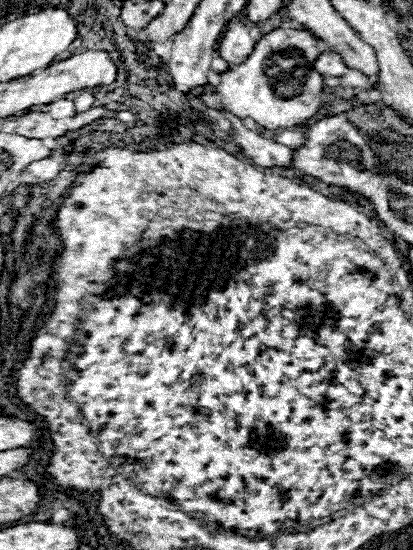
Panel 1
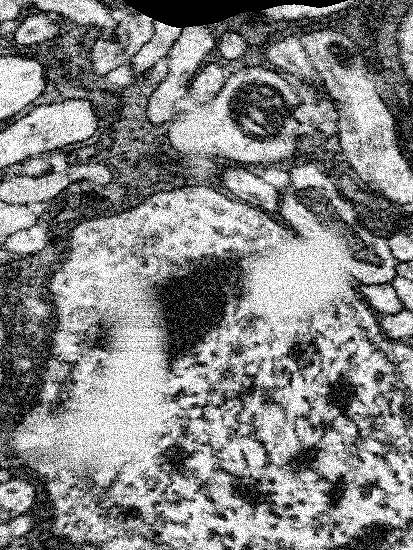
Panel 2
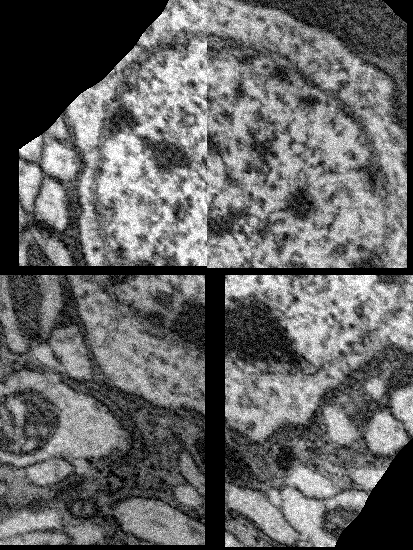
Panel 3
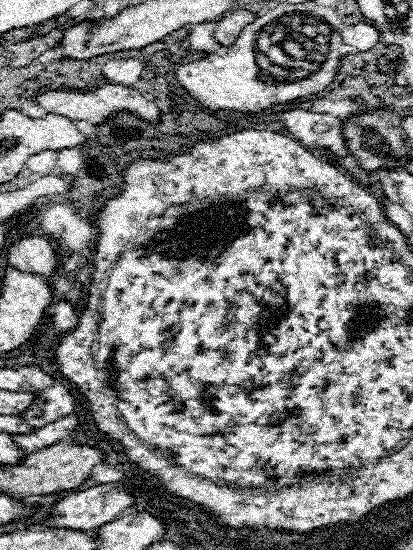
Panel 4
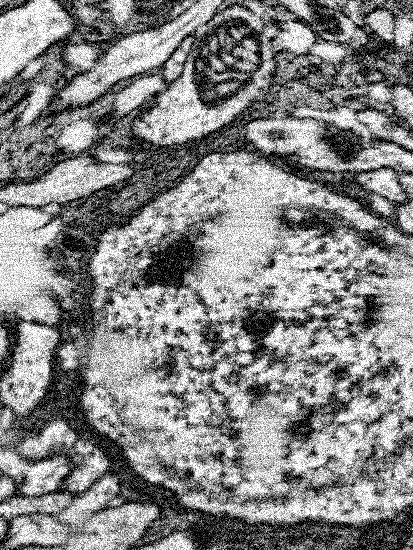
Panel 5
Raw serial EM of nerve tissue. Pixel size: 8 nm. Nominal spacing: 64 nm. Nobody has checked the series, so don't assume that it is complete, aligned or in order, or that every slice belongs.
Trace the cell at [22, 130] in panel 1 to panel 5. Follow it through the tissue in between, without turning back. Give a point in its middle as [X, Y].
[71, 181]

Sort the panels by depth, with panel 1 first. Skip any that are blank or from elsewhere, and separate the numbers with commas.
1, 2, 3, 4, 5

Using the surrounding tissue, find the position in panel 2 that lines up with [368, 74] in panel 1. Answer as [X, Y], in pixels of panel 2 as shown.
[342, 130]

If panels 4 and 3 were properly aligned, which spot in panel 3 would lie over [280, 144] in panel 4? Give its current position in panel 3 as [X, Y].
[101, 350]

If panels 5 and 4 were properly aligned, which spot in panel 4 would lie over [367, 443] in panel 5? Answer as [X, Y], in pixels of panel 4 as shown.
[337, 447]

